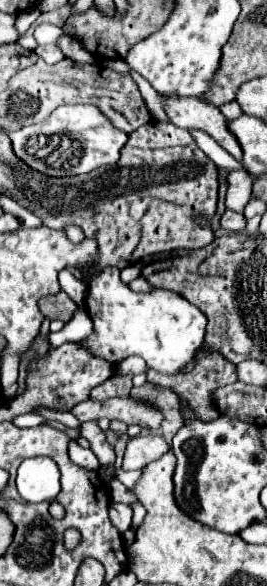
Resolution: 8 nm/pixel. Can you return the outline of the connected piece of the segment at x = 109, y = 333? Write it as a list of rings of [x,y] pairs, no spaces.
[[[111,266],[91,282],[87,308],[95,324],[95,334],[83,342],[93,354],[99,354],[113,364],[137,354],[145,358],[149,368],[155,368],[163,374],[177,374],[187,360],[191,360],[193,352],[203,342],[207,326],[205,314],[181,294],[163,288],[151,294],[131,292],[129,286],[121,282],[119,270]]]

